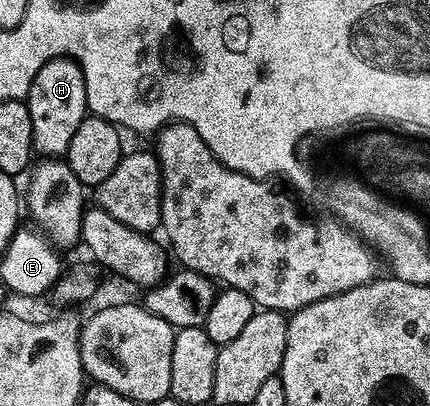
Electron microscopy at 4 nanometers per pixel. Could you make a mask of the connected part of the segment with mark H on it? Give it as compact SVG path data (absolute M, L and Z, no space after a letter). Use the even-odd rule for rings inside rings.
M55 57L33 79L26 95L29 115L33 119L33 143L35 153L47 159L59 159L66 154L69 142L89 114L85 75L81 67L70 57Z

